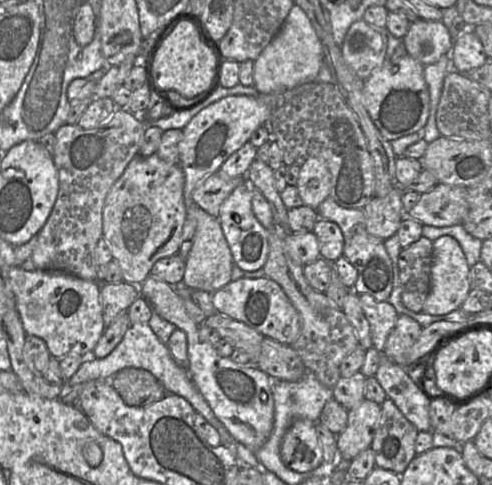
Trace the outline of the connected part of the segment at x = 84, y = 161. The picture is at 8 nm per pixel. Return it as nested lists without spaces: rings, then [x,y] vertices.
[[[119,107],[117,111],[108,119],[104,121],[96,128],[85,129],[76,124],[64,124],[55,132],[45,135],[41,137],[37,143],[40,144],[42,147],[46,148],[48,152],[51,154],[54,164],[58,171],[59,176],[59,190],[58,195],[56,198],[56,202],[52,208],[52,211],[44,224],[41,230],[28,242],[32,243],[33,251],[30,256],[31,262],[36,266],[37,269],[43,269],[53,272],[61,272],[61,273],[68,273],[79,278],[85,280],[92,280],[96,281],[98,279],[97,276],[97,265],[95,263],[95,249],[98,244],[98,241],[102,238],[103,239],[103,207],[106,200],[106,197],[113,186],[113,184],[119,179],[119,177],[123,174],[128,164],[136,157],[142,156],[141,155],[141,147],[142,147],[142,139],[145,136],[147,126],[149,126],[145,121],[144,118],[146,116],[135,115],[134,113]]]

